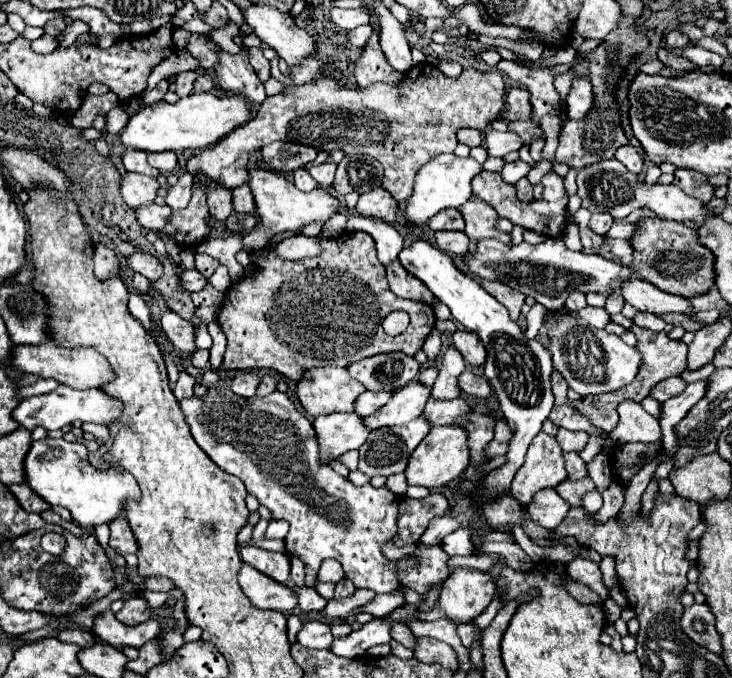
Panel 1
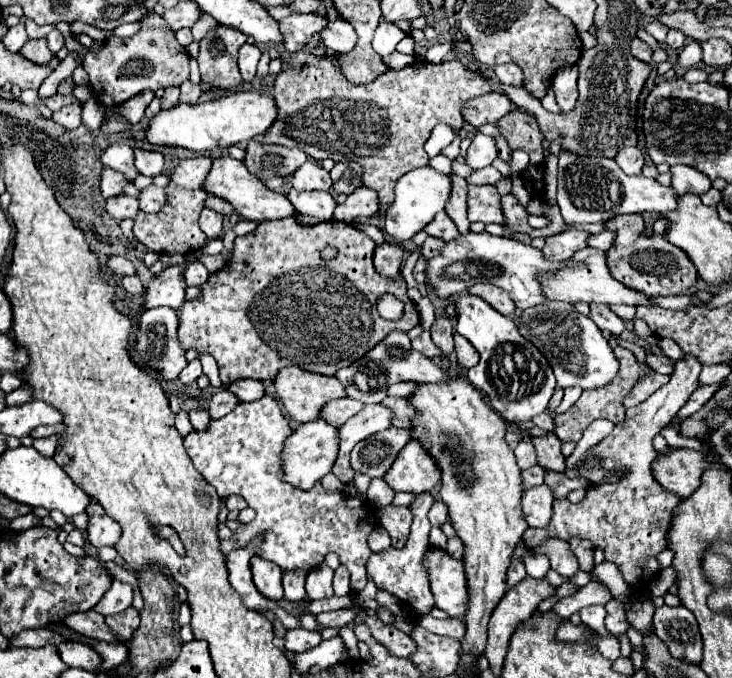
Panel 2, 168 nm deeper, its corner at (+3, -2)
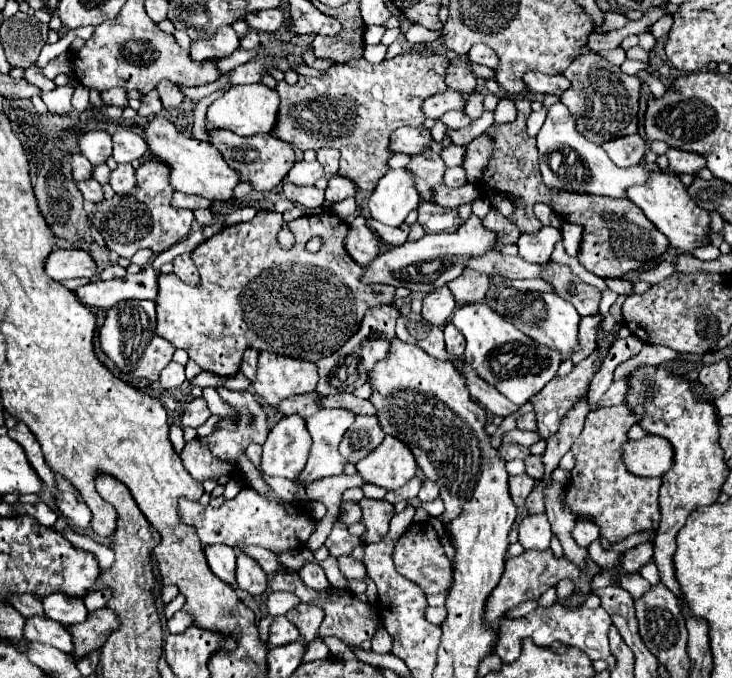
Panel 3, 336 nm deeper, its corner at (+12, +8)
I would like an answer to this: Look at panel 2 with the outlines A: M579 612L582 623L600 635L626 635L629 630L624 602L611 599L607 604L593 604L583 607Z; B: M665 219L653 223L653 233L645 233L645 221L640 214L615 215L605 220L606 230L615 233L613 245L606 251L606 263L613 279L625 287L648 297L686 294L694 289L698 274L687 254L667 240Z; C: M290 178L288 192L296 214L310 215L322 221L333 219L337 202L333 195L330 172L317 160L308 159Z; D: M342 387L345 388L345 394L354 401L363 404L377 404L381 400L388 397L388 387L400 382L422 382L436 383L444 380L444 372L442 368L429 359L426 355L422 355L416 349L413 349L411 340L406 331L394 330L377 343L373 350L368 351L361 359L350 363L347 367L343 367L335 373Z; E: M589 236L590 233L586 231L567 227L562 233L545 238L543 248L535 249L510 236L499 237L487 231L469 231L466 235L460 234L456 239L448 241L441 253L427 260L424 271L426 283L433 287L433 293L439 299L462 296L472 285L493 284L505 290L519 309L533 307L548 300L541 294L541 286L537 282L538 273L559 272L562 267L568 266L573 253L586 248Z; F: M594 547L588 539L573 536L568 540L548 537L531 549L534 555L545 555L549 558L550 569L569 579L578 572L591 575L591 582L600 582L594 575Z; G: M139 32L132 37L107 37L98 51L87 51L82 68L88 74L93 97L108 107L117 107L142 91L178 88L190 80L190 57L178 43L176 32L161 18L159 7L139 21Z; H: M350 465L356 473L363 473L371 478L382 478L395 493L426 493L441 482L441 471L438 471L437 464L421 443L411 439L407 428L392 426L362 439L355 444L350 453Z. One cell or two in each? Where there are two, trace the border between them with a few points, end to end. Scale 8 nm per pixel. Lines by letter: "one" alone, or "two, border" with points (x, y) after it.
A: two, border (604, 605), (604, 626), (610, 632)
B: one
C: two, border (289, 187), (294, 187), (299, 191), (331, 191)
D: one
E: two, border (540, 249), (540, 252), (550, 261), (567, 261)
F: two, border (568, 540), (569, 550), (576, 558), (580, 571)
G: one
H: two, border (411, 439), (398, 451), (381, 477)

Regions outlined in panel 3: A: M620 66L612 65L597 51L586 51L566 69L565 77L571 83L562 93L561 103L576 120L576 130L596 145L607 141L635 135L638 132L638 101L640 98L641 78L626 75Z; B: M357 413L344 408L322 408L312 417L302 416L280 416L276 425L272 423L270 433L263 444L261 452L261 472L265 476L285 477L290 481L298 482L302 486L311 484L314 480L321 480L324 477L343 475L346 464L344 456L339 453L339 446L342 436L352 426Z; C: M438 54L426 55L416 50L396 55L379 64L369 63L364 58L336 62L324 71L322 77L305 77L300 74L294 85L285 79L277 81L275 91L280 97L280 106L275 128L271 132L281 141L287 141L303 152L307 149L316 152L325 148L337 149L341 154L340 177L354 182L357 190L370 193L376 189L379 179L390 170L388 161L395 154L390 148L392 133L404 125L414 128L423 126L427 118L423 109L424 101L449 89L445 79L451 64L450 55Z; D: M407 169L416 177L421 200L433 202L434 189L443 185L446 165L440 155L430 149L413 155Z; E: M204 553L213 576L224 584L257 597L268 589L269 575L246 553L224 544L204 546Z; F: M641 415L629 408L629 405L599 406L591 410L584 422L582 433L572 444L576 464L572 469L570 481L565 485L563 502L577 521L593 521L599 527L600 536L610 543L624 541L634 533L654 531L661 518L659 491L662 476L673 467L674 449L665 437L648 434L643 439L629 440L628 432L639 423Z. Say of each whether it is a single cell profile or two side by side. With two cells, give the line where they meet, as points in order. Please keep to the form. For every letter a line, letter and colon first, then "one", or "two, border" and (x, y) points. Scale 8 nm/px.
A: one
B: two, border (305, 418), (304, 424), (312, 444), (309, 448), (304, 467), (296, 478), (297, 481)
C: one
D: one
E: two, border (238, 551), (235, 563), (237, 587)
F: two, border (628, 439), (623, 445), (622, 453), (623, 462), (627, 469), (639, 476), (660, 478)

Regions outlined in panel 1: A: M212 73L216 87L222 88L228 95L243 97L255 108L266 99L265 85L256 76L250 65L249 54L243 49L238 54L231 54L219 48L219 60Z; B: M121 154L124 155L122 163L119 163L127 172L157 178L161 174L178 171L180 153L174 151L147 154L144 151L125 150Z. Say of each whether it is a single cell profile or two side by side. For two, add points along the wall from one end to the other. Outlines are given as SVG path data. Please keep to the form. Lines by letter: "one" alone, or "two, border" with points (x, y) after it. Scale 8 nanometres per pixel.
A: one
B: two, border (148, 154), (146, 157), (147, 161), (161, 173)

